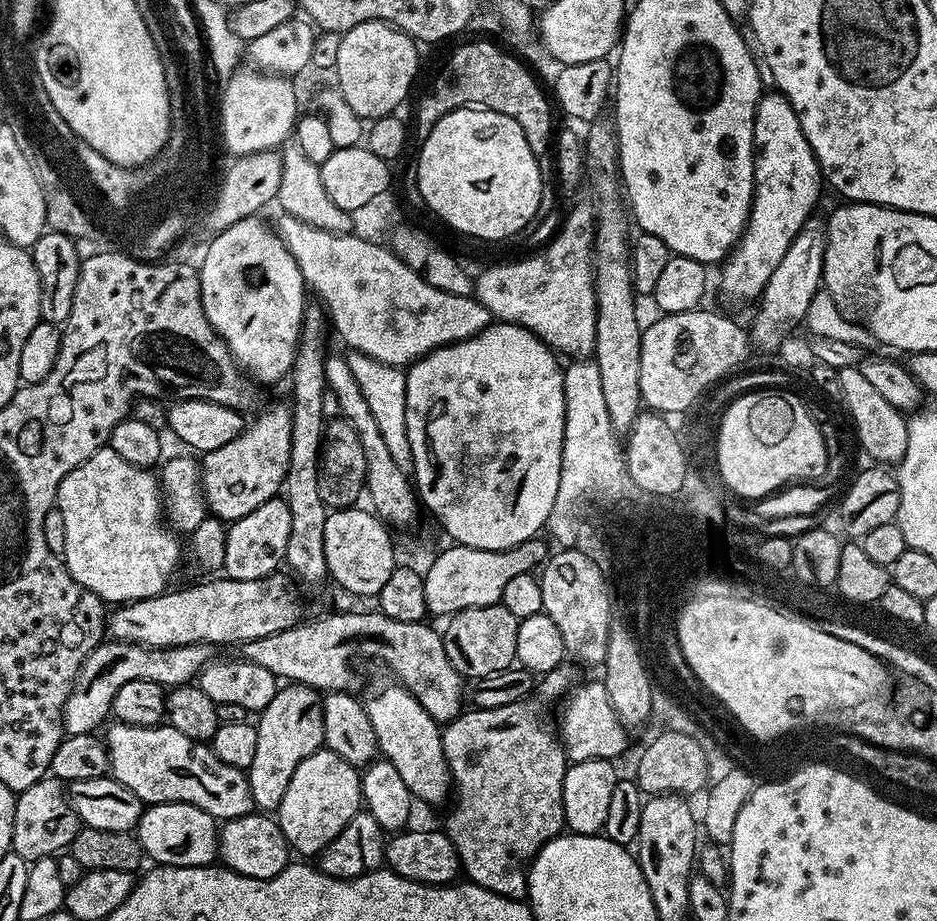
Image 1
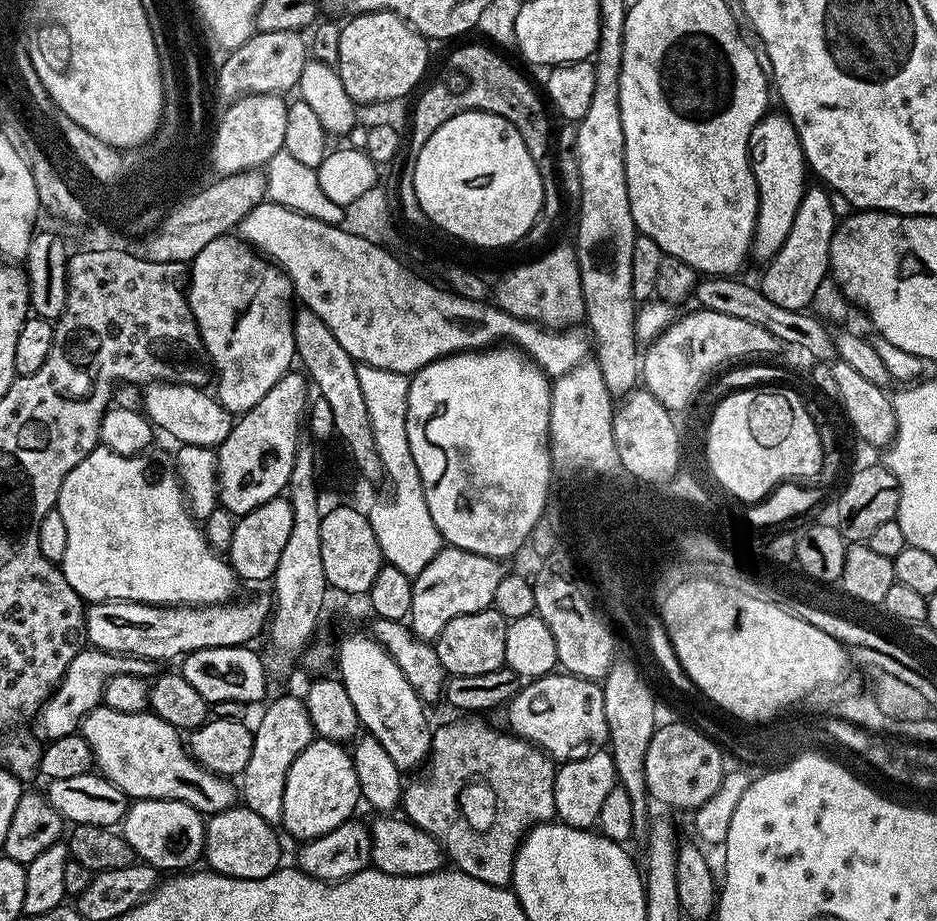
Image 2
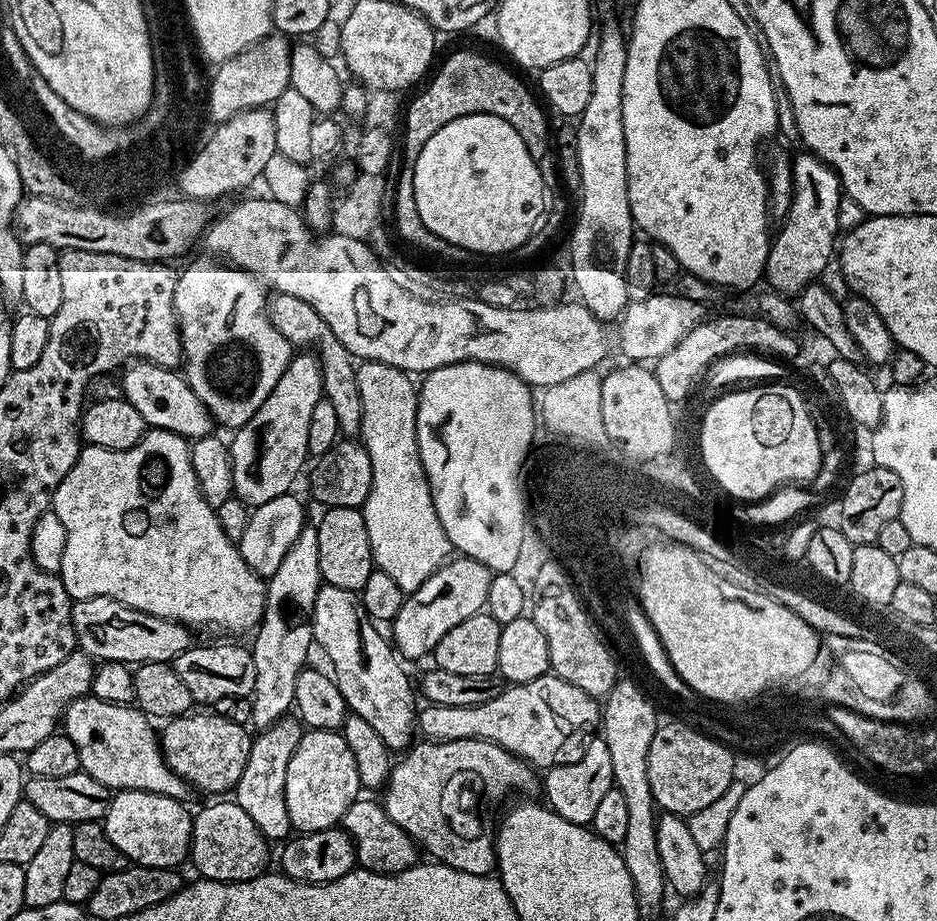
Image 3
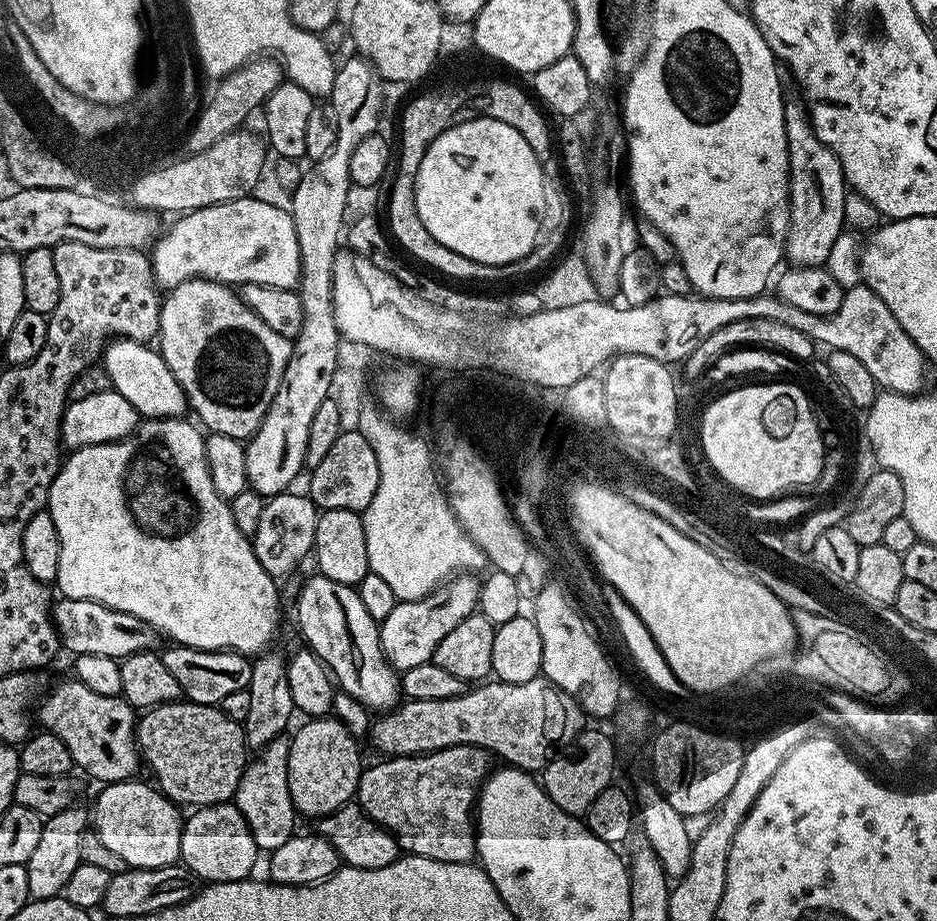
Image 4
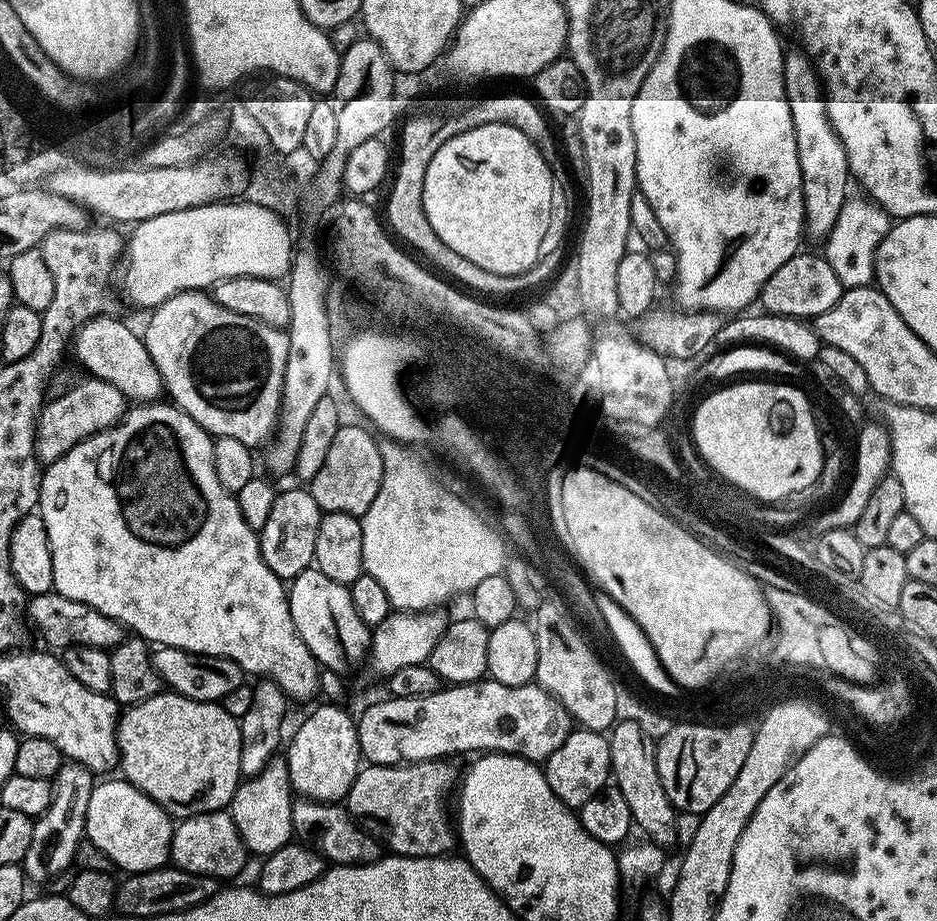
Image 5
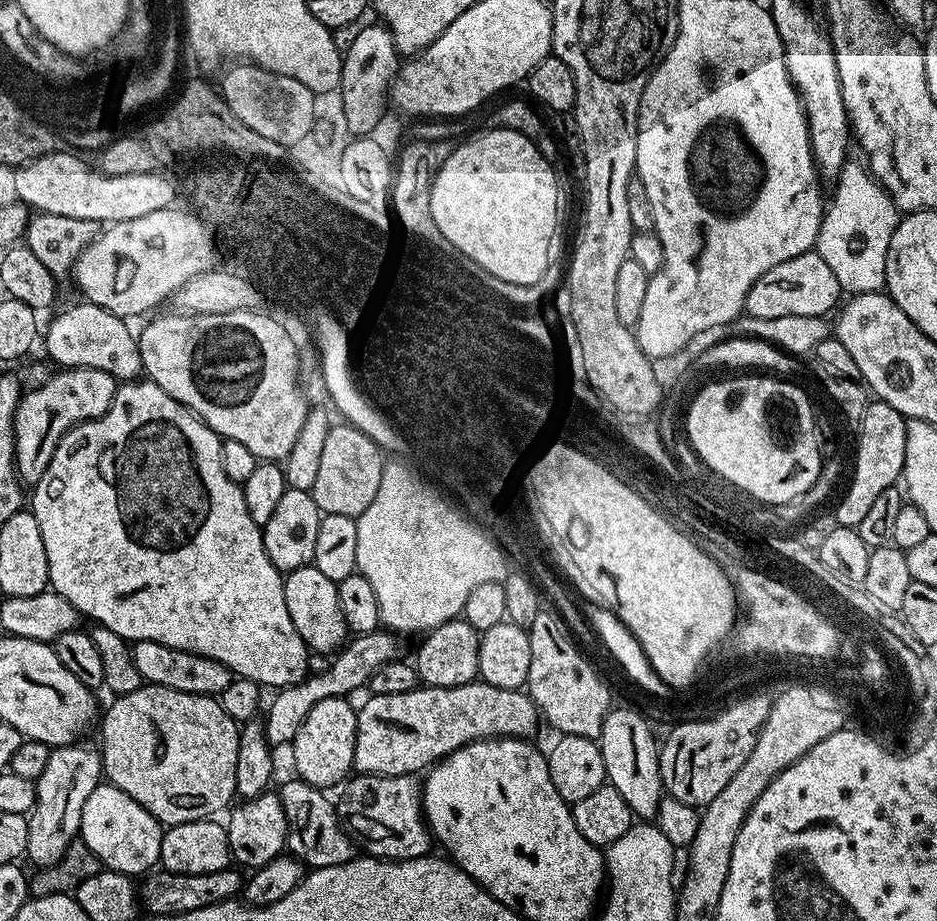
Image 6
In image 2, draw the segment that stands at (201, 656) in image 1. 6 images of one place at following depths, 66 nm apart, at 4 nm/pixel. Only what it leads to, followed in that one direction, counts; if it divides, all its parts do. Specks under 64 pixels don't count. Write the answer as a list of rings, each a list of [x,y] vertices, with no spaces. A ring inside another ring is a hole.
[[[85,647],[83,652],[70,662],[64,677],[56,687],[50,699],[40,707],[35,717],[35,735],[41,741],[49,742],[62,738],[64,735],[75,733],[83,724],[86,714],[90,710],[101,707],[104,699],[104,687],[110,678],[115,676],[138,676],[152,678],[157,675],[158,664],[155,660],[143,660],[137,656],[119,656],[113,652],[104,652],[101,648]]]

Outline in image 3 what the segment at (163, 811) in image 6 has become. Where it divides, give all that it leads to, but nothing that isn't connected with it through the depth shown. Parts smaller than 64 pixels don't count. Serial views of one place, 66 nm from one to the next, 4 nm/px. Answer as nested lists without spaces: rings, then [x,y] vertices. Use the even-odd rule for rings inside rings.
[[[196,710],[191,714],[169,719],[163,725],[164,754],[168,763],[193,789],[201,788],[204,792],[228,794],[235,789],[238,778],[242,778],[242,770],[246,770],[246,758],[250,758],[253,737],[245,725],[230,722],[215,714],[207,716],[204,712],[207,711]]]

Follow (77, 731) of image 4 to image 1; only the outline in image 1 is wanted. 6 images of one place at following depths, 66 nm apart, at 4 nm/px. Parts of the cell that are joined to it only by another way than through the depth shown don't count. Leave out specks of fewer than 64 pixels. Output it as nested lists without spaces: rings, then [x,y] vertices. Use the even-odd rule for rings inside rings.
[[[112,722],[107,728],[106,745],[111,775],[133,791],[145,805],[198,806],[198,810],[206,810],[206,814],[213,816],[217,822],[242,818],[253,811],[247,771],[222,762],[222,758],[212,753],[207,743],[191,740],[168,722],[152,727]]]

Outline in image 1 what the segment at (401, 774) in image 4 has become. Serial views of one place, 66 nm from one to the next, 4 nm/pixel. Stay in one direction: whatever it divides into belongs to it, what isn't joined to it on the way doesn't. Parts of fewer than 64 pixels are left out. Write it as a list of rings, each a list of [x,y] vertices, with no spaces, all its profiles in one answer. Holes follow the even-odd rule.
[[[532,698],[511,702],[509,705],[498,706],[496,709],[477,708],[475,706],[461,711],[460,715],[443,725],[440,737],[442,738],[442,750],[448,763],[448,773],[452,776],[454,785],[454,800],[456,796],[456,809],[448,816],[448,821],[442,824],[443,831],[447,832],[450,842],[454,842],[454,850],[458,850],[458,858],[462,865],[462,872],[471,883],[482,886],[494,894],[509,896],[512,900],[524,900],[528,891],[528,865],[536,856],[536,852],[547,840],[553,840],[555,836],[565,831],[564,807],[562,806],[562,782],[570,763],[563,743],[552,728],[544,720],[539,720],[540,712]]]

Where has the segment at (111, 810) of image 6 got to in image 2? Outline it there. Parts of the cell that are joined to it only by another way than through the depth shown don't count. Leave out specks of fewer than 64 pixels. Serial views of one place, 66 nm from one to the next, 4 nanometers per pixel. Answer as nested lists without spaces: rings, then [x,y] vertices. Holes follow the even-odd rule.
[[[132,800],[122,821],[122,835],[143,863],[157,870],[188,870],[204,855],[205,823],[205,817],[186,802]]]

